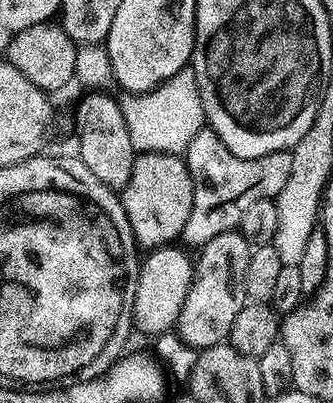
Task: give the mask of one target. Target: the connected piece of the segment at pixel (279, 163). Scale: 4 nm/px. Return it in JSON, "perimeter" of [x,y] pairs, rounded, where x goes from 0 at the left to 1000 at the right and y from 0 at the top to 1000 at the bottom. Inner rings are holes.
{"perimeter":[[[625,310],[577,340],[553,377],[559,414],[577,439],[577,529],[553,558],[541,593],[562,615],[601,618],[661,578],[700,573],[724,556],[733,529],[784,494],[823,494],[877,429],[877,382],[868,372],[832,375],[793,390],[748,395],[709,390],[673,350]]]}

